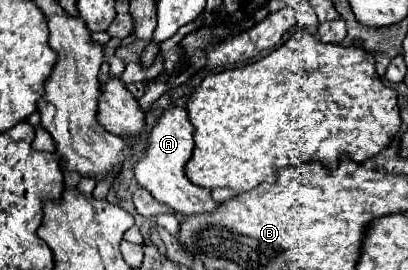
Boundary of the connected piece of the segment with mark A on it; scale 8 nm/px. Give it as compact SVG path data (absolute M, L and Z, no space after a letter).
M167 106L163 108L163 114L157 118L155 126L149 130L145 138L145 148L139 156L139 160L133 166L135 180L147 188L155 200L167 204L173 208L175 214L189 216L199 212L211 212L217 208L217 202L211 200L211 194L207 188L199 188L191 184L183 172L183 166L193 154L193 124L187 118L187 112L179 106Z

